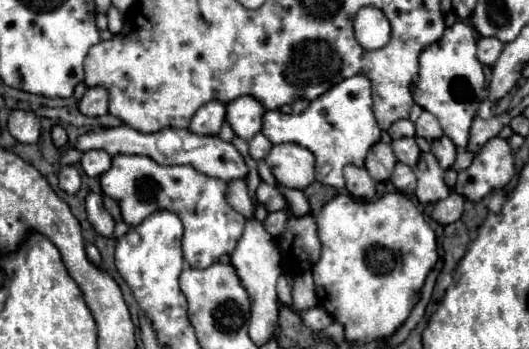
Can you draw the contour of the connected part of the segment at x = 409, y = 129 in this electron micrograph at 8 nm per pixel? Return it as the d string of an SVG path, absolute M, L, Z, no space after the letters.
M399 119L389 127L391 139L401 139L401 137L415 137L415 125L409 119Z

